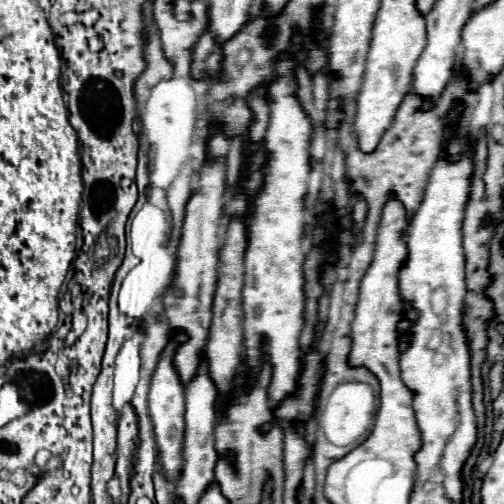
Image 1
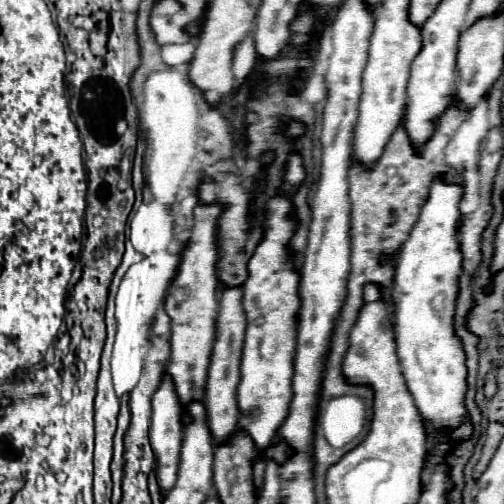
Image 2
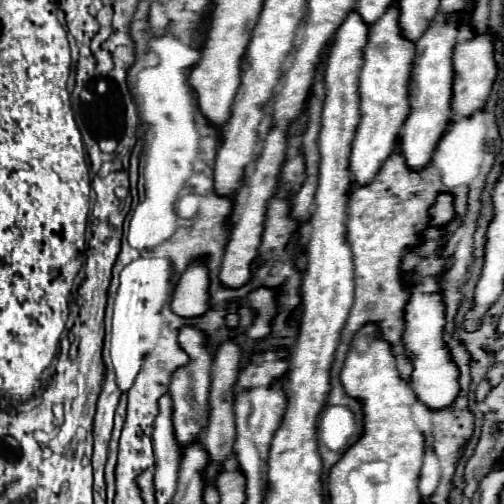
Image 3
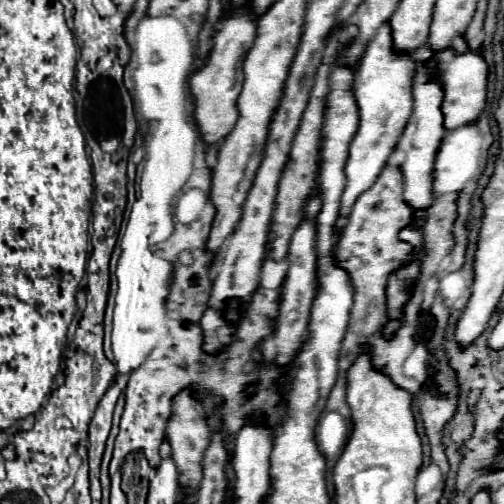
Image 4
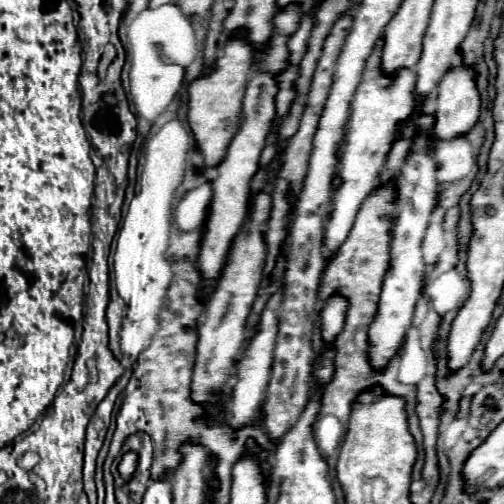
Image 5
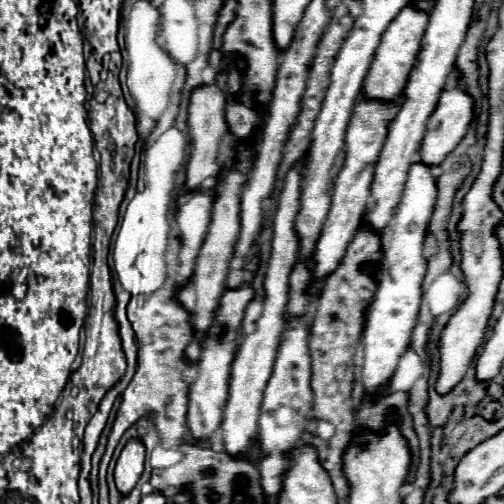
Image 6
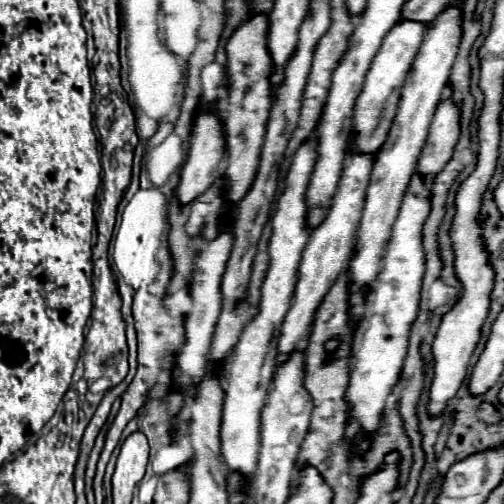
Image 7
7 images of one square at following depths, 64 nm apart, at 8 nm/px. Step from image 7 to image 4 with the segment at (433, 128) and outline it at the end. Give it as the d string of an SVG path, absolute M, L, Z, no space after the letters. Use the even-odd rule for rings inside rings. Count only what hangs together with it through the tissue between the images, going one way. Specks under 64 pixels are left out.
M466 48L462 52L444 54L444 126L448 130L470 124L482 114L488 96L488 74L490 68L482 56L482 48Z

